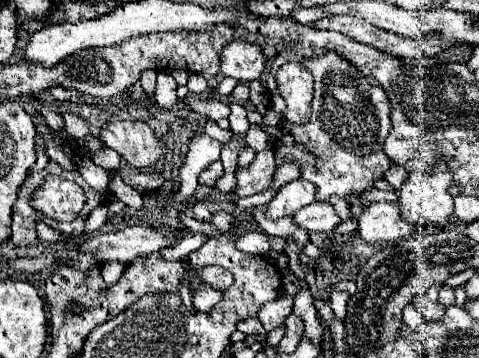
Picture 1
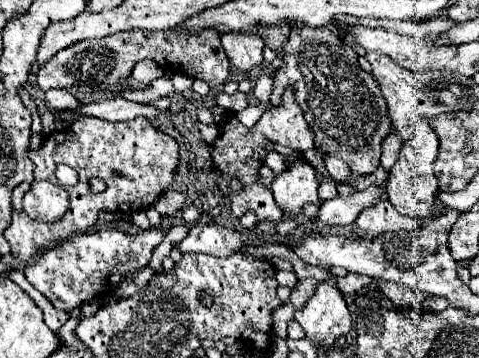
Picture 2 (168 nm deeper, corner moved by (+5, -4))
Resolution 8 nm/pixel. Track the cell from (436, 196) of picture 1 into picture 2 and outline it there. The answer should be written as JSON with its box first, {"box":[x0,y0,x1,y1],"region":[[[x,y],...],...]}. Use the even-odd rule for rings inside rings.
{"box":[385,119,439,221],"region":[[[421,119],[417,135],[401,145],[399,159],[391,167],[389,179],[385,185],[389,201],[397,207],[397,211],[403,211],[403,213],[407,213],[419,221],[435,215],[435,201],[437,201],[435,195],[437,195],[439,187],[437,187],[437,177],[433,173],[433,163],[437,159],[437,149],[439,149],[439,139],[437,139],[435,131],[431,129],[427,119]]]}

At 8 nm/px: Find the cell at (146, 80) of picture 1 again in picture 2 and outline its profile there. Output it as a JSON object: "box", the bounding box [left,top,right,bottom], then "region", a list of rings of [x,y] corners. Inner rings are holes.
{"box":[133,61,165,85],"region":[[[139,61],[133,69],[133,79],[141,81],[143,85],[149,85],[153,79],[161,77],[165,71],[155,61]]]}

